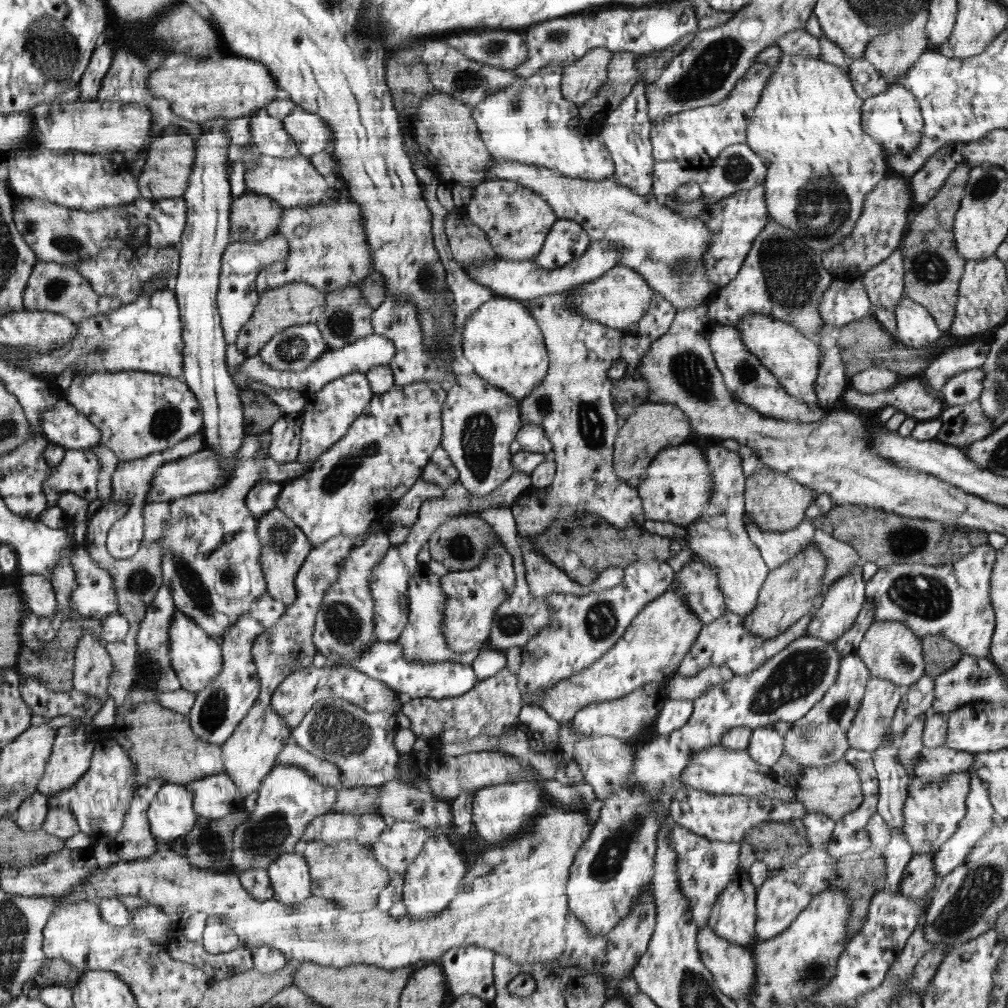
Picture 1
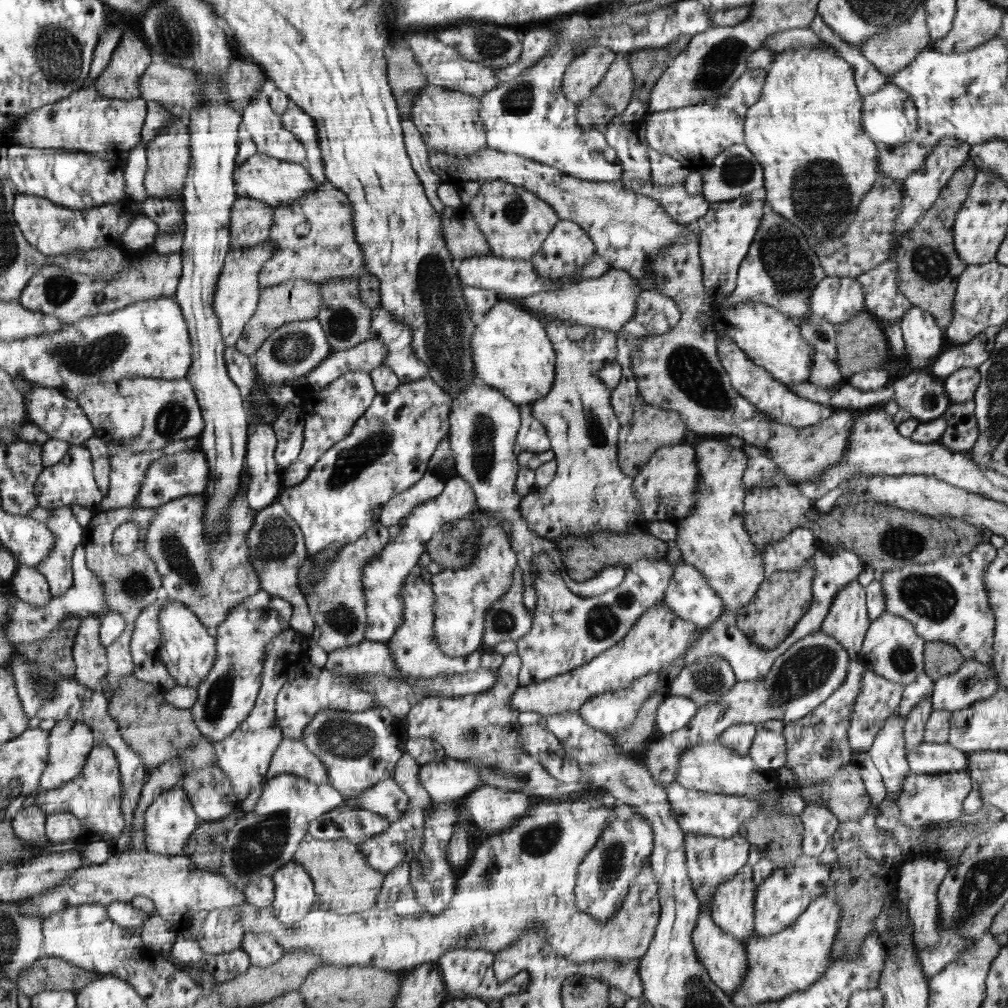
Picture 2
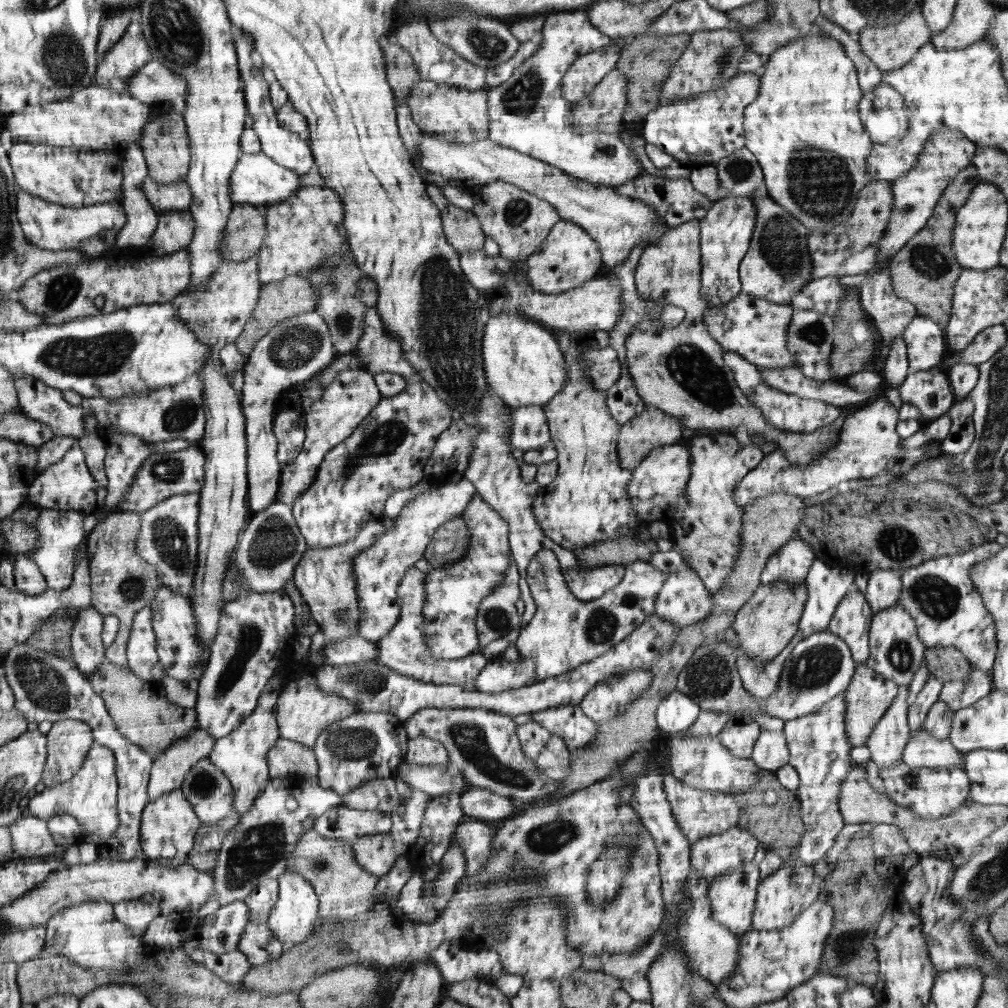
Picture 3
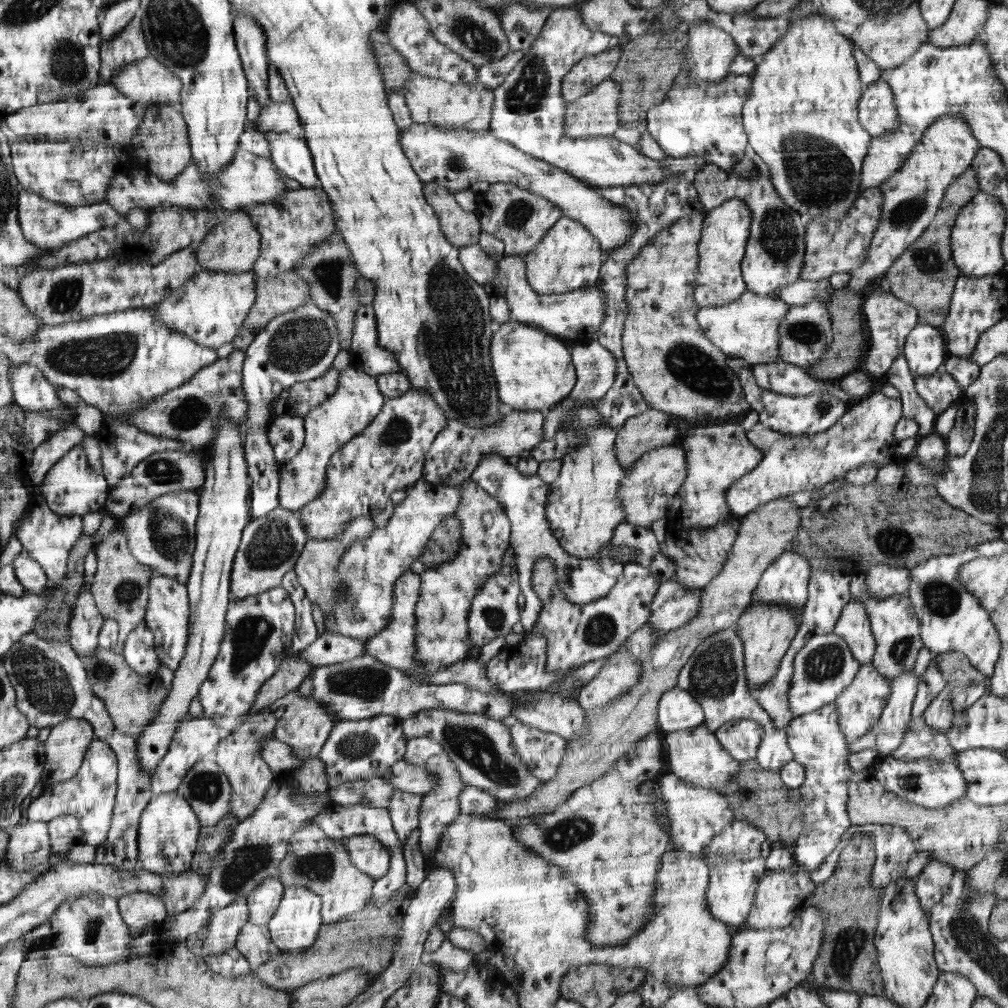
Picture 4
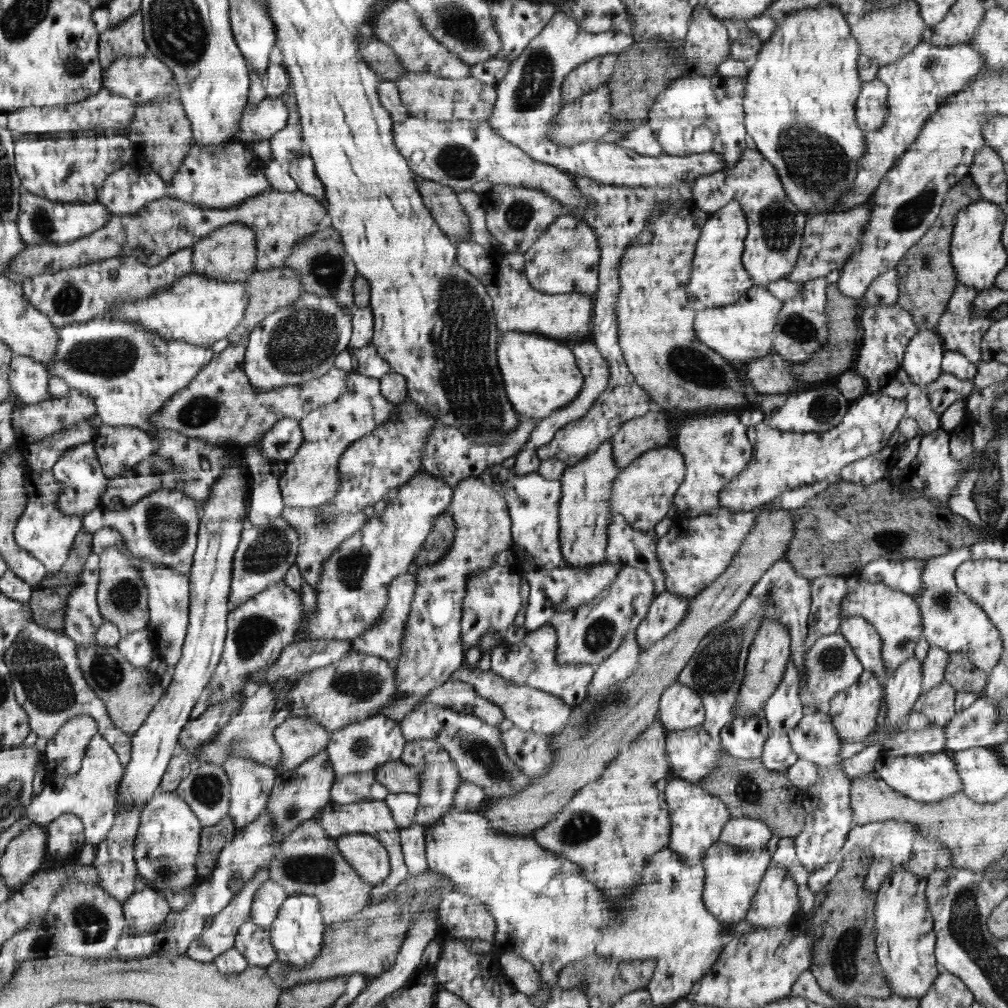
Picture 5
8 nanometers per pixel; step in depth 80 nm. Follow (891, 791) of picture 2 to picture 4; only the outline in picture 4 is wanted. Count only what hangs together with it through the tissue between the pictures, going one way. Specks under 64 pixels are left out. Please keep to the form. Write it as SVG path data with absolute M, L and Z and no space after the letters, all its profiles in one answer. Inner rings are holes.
M913 670L904 672L890 681L891 695L880 715L879 721L858 740L849 743L851 754L872 748L879 756L892 756L903 743L904 733L911 721L911 710L919 684Z

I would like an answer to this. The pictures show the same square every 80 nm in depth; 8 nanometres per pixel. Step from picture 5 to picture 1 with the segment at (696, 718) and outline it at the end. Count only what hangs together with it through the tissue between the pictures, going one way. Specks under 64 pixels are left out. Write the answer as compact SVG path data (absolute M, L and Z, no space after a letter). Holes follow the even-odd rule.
M666 697L655 716L656 734L666 735L682 728L693 713L693 700L674 700Z

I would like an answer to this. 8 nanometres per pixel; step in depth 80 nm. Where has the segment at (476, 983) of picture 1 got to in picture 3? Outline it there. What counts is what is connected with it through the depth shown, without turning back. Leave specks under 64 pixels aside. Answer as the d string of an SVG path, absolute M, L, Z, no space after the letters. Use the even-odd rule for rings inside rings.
M446 941L430 955L430 962L439 967L439 971L442 972L444 980L447 980L448 984L479 978L492 986L495 984L495 988L499 988L499 991L503 992L504 996L507 997L513 997L523 987L522 984L524 984L522 975L514 976L507 970L502 970L500 957L498 957L498 952L494 948L470 950L460 947L458 941Z

